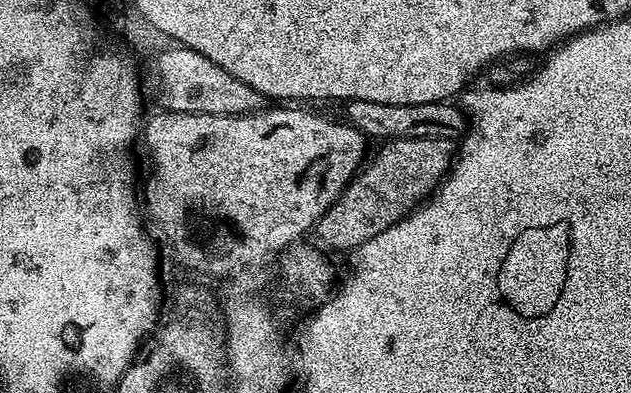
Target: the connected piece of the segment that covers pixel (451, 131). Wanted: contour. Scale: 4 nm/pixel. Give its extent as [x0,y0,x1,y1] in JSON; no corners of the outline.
[343,99,467,139]

